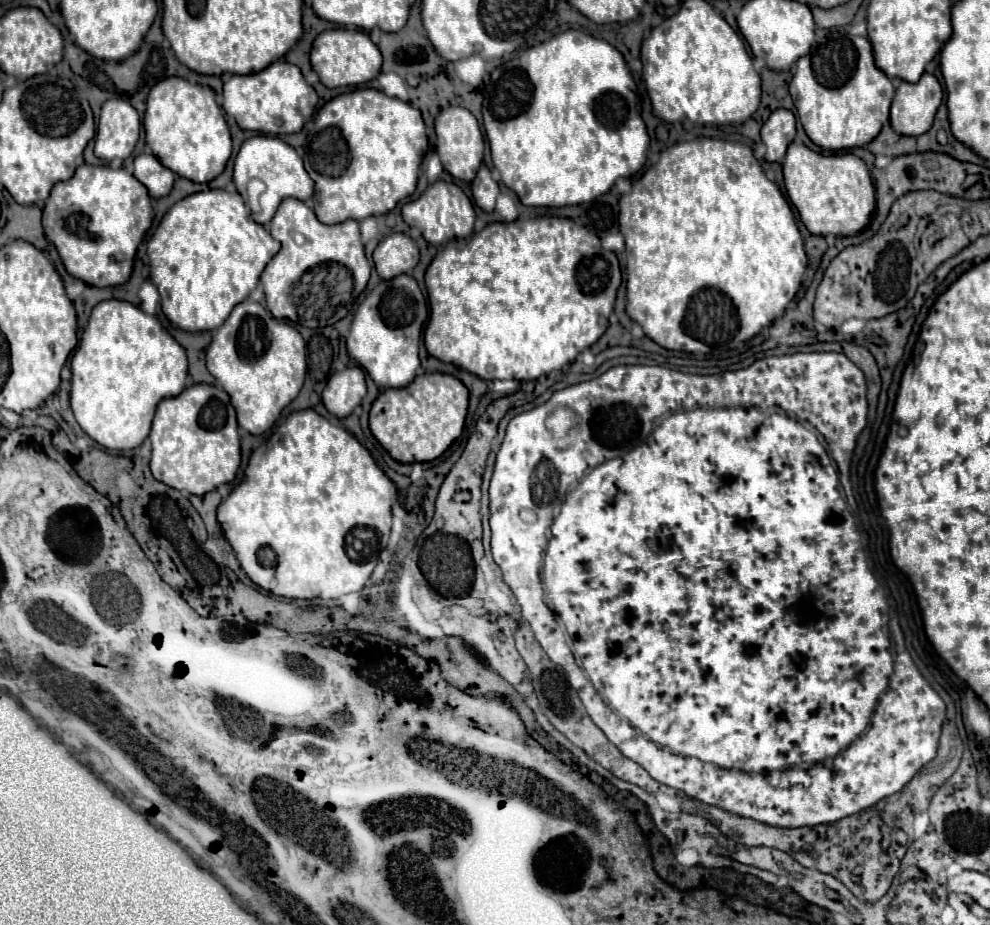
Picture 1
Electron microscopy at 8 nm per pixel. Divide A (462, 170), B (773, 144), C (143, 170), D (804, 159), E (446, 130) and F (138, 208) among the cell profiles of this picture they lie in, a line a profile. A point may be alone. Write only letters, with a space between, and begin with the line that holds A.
A E
B
C
D
F

